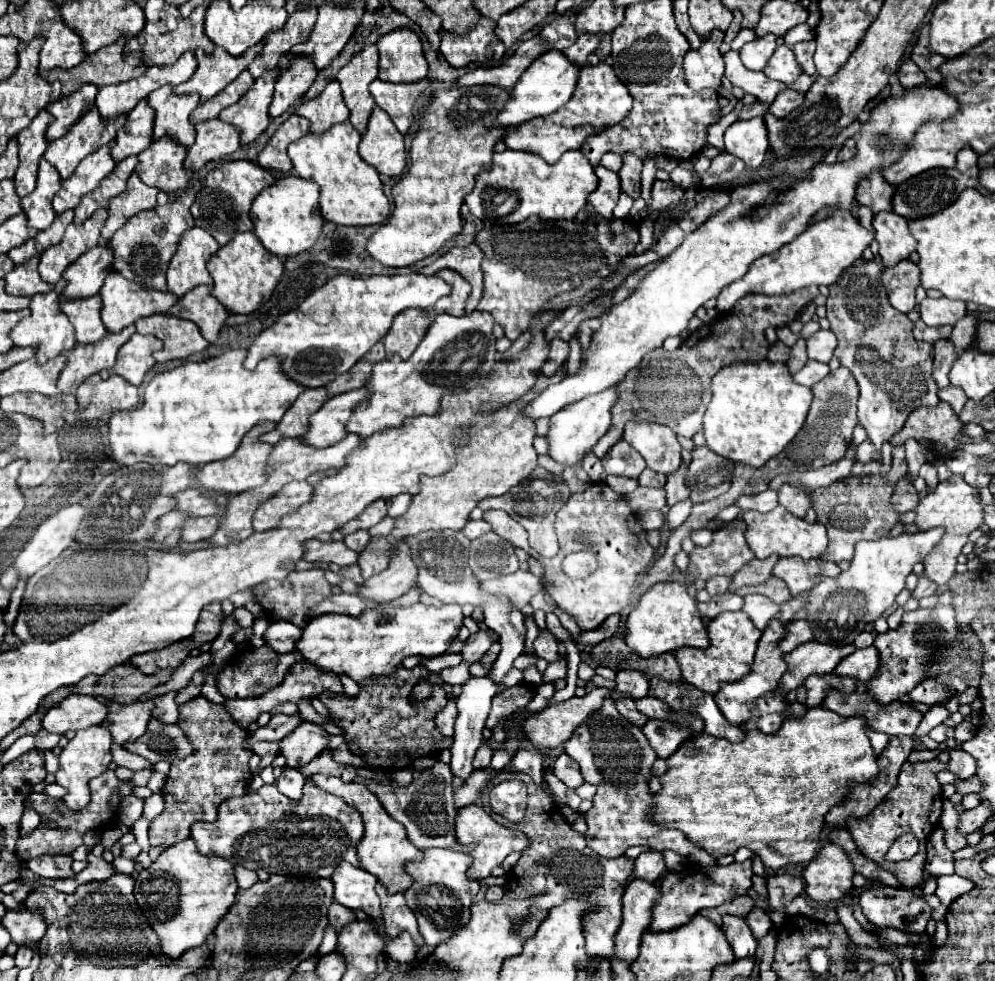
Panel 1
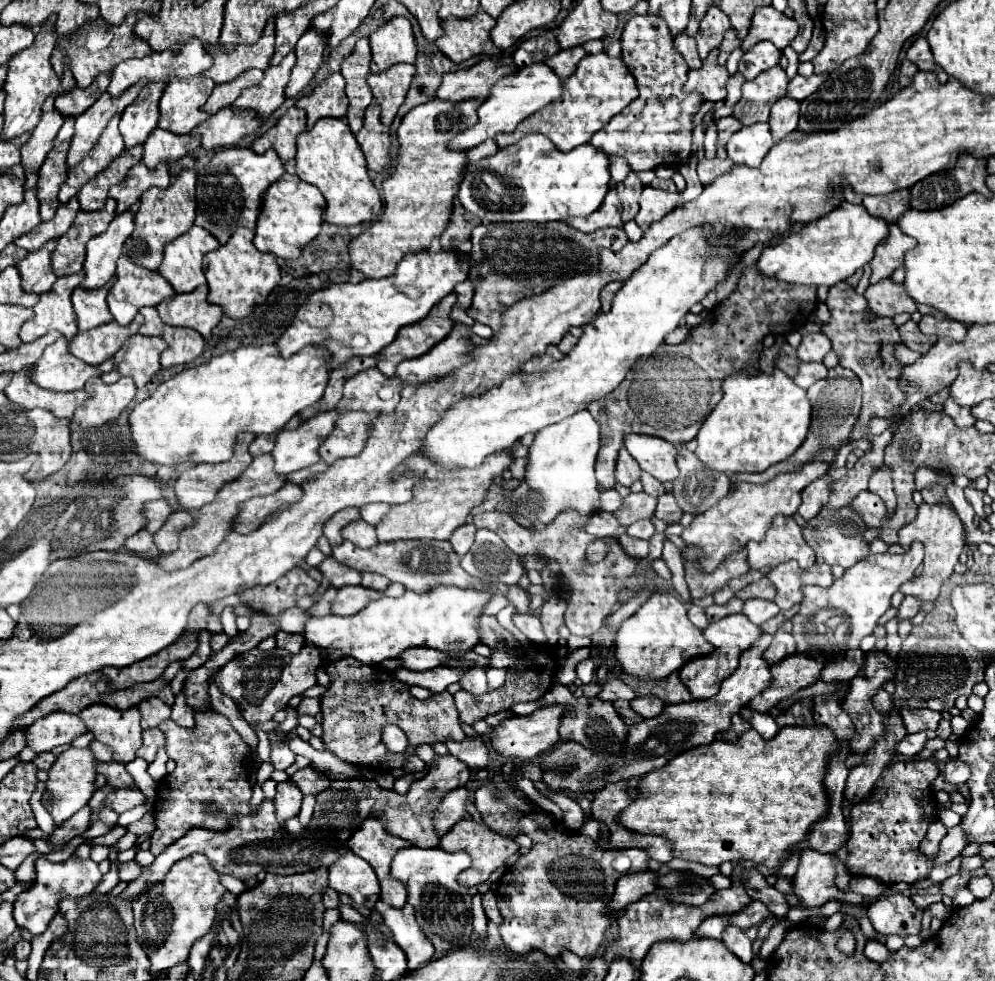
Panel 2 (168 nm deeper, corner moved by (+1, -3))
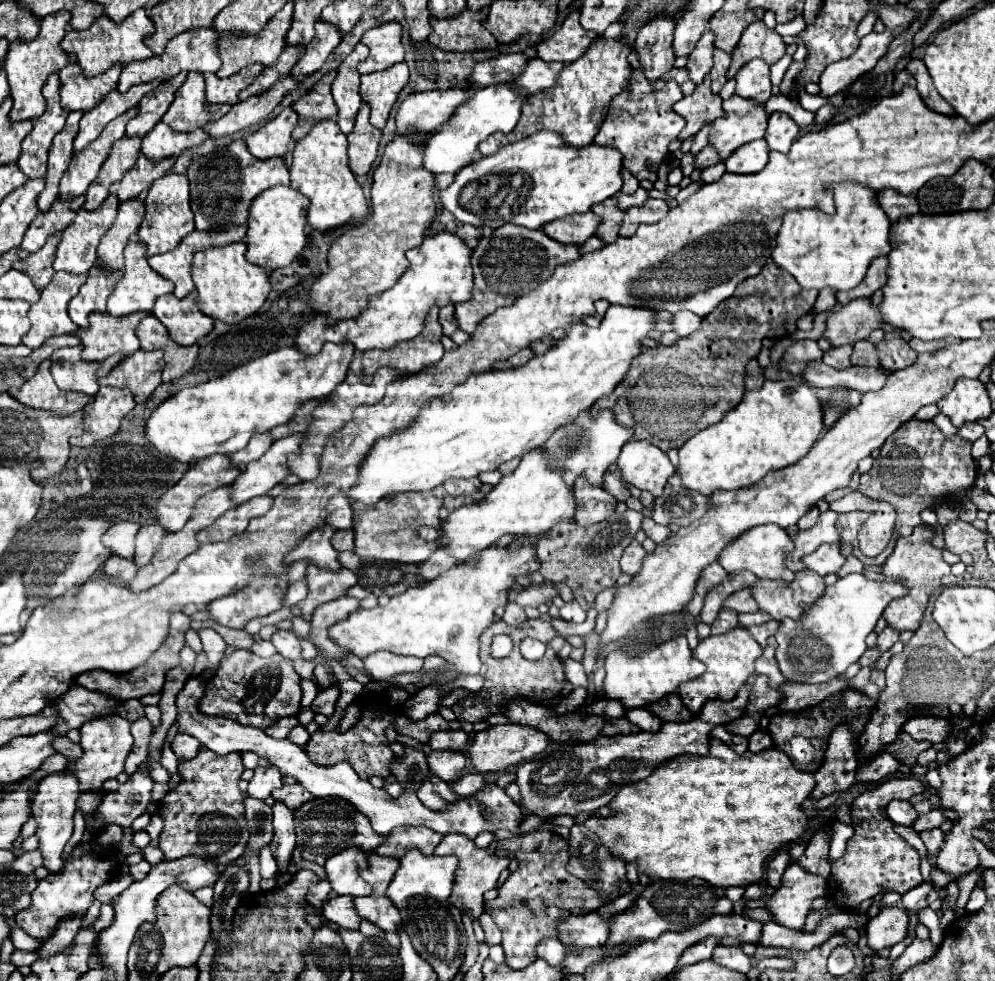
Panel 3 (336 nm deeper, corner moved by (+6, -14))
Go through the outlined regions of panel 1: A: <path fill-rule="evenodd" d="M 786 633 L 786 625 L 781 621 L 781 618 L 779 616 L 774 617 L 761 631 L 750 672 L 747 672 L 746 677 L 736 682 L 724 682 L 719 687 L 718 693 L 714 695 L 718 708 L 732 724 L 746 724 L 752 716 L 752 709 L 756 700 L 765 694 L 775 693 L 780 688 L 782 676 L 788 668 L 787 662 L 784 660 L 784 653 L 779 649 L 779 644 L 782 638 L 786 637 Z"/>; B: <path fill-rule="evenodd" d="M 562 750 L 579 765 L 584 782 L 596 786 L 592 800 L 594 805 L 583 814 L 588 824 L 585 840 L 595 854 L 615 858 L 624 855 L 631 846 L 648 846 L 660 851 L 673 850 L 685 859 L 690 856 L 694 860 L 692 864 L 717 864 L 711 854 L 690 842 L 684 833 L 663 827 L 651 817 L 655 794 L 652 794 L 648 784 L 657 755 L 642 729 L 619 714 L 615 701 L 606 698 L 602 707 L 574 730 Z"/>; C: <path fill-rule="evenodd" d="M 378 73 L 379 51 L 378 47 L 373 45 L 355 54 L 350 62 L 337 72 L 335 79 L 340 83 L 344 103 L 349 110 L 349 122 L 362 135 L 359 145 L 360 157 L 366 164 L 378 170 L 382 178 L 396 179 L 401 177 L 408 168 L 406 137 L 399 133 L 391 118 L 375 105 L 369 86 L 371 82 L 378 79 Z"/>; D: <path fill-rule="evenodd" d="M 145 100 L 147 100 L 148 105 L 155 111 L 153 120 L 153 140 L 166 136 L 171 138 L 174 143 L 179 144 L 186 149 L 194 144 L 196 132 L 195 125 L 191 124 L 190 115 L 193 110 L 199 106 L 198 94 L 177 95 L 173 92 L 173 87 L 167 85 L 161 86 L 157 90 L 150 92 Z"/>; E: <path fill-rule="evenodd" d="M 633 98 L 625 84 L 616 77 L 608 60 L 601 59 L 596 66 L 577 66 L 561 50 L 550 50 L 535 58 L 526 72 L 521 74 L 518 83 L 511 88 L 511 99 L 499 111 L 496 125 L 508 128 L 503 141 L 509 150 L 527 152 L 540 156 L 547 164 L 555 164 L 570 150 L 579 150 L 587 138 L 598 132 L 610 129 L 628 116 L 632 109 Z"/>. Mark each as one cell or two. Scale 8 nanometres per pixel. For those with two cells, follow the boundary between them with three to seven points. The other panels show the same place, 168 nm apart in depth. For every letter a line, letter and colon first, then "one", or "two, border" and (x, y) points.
A: one
B: one
C: two, border (376, 106), (369, 115), (363, 135)
D: one
E: two, border (581, 67), (572, 96), (564, 105), (544, 117), (533, 117), (508, 129)

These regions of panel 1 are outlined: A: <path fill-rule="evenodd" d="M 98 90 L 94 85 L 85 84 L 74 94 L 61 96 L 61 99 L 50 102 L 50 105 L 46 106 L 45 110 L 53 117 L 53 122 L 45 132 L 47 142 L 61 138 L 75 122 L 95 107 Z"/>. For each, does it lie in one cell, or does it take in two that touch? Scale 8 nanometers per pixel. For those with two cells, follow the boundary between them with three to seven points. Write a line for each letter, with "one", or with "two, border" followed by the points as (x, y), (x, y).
A: one

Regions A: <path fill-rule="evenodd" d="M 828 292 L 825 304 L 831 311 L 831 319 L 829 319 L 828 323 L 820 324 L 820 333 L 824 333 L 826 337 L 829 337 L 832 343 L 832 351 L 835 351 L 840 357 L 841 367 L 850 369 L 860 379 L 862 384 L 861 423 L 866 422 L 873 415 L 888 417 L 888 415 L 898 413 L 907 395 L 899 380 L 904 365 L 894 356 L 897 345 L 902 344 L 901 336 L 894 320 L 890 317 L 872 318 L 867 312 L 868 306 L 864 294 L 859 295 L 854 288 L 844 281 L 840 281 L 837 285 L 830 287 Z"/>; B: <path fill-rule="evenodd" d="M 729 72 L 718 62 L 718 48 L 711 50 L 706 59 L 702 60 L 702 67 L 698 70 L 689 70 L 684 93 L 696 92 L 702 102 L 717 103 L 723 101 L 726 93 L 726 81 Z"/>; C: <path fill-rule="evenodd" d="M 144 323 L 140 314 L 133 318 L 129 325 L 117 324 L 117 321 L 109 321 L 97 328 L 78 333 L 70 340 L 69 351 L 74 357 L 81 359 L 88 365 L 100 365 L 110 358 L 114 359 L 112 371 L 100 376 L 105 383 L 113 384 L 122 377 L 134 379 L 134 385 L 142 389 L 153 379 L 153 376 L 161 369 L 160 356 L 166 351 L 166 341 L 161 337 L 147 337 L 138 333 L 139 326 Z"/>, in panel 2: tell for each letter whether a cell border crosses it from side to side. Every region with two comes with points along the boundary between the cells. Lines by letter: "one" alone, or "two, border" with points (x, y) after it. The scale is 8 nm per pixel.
A: one
B: one
C: two, border (137, 332), (124, 342), (112, 358)

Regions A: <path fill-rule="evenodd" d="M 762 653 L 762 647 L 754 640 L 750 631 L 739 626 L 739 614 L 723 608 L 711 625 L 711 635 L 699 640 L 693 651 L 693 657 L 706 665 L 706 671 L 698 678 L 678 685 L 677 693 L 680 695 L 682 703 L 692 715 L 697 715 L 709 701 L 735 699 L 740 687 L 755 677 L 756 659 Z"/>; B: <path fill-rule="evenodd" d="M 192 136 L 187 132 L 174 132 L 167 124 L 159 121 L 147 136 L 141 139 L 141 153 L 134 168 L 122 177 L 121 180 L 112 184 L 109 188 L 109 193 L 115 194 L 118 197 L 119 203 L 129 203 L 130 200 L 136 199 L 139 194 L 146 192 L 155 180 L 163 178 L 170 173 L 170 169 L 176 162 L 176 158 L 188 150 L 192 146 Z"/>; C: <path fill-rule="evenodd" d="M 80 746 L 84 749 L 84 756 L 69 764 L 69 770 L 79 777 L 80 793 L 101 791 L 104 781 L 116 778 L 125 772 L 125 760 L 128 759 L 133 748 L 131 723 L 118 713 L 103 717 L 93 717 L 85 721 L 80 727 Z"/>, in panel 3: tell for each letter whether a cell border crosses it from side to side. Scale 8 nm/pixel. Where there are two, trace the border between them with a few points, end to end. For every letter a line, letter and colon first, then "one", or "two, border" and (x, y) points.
A: two, border (738, 626), (736, 625), (723, 633), (711, 635)
B: two, border (141, 153), (152, 161), (170, 156), (176, 157)
C: one

